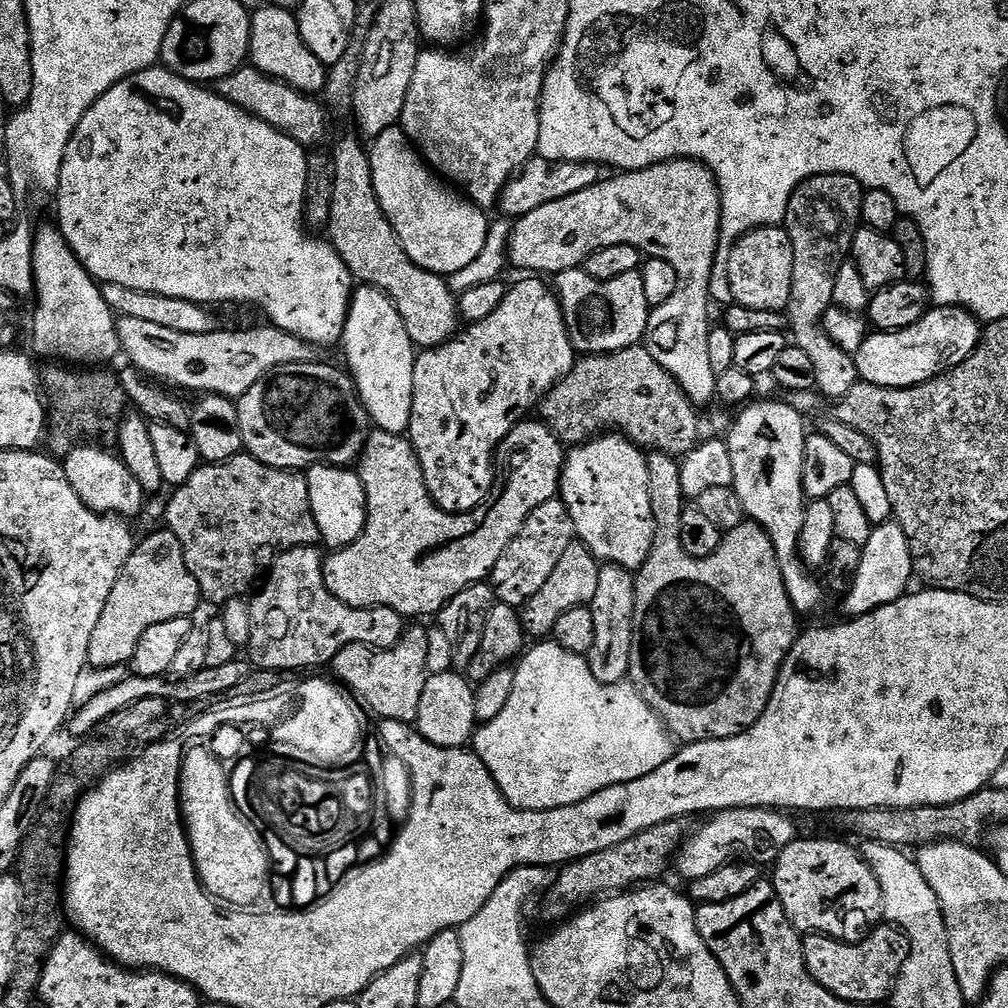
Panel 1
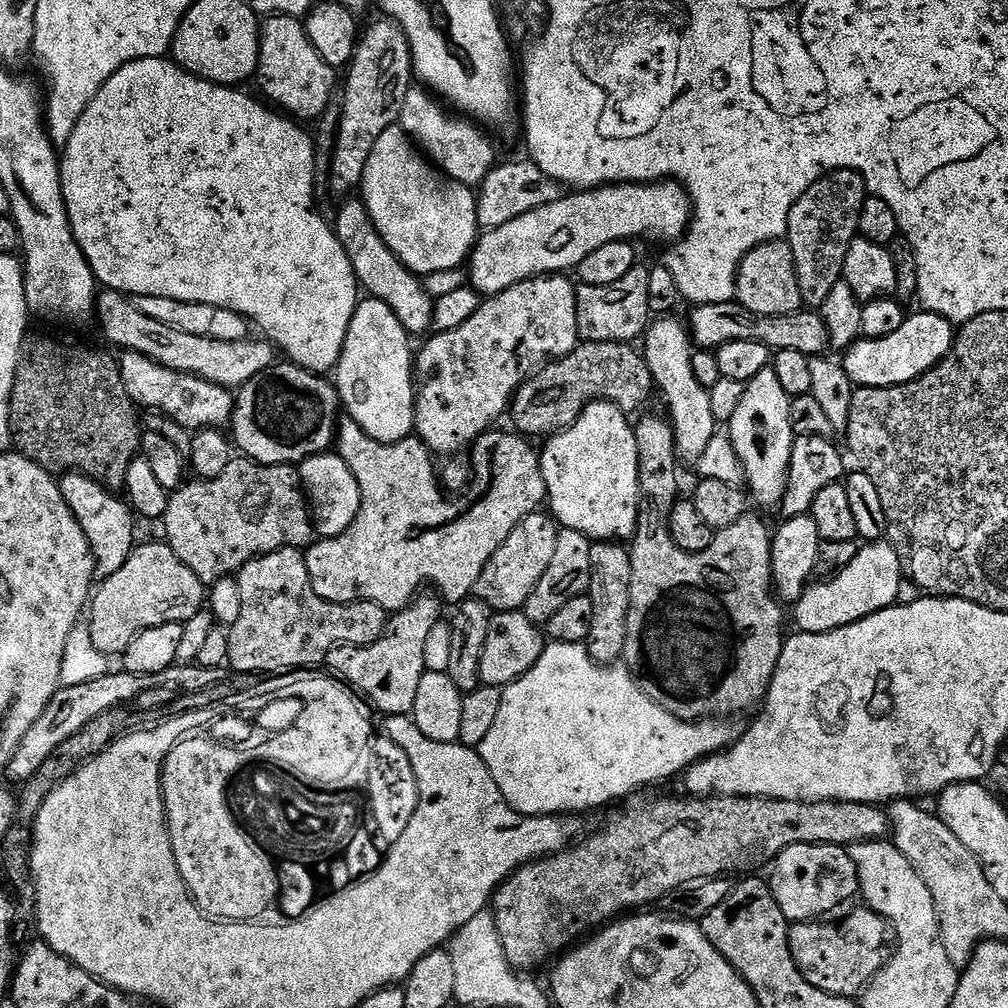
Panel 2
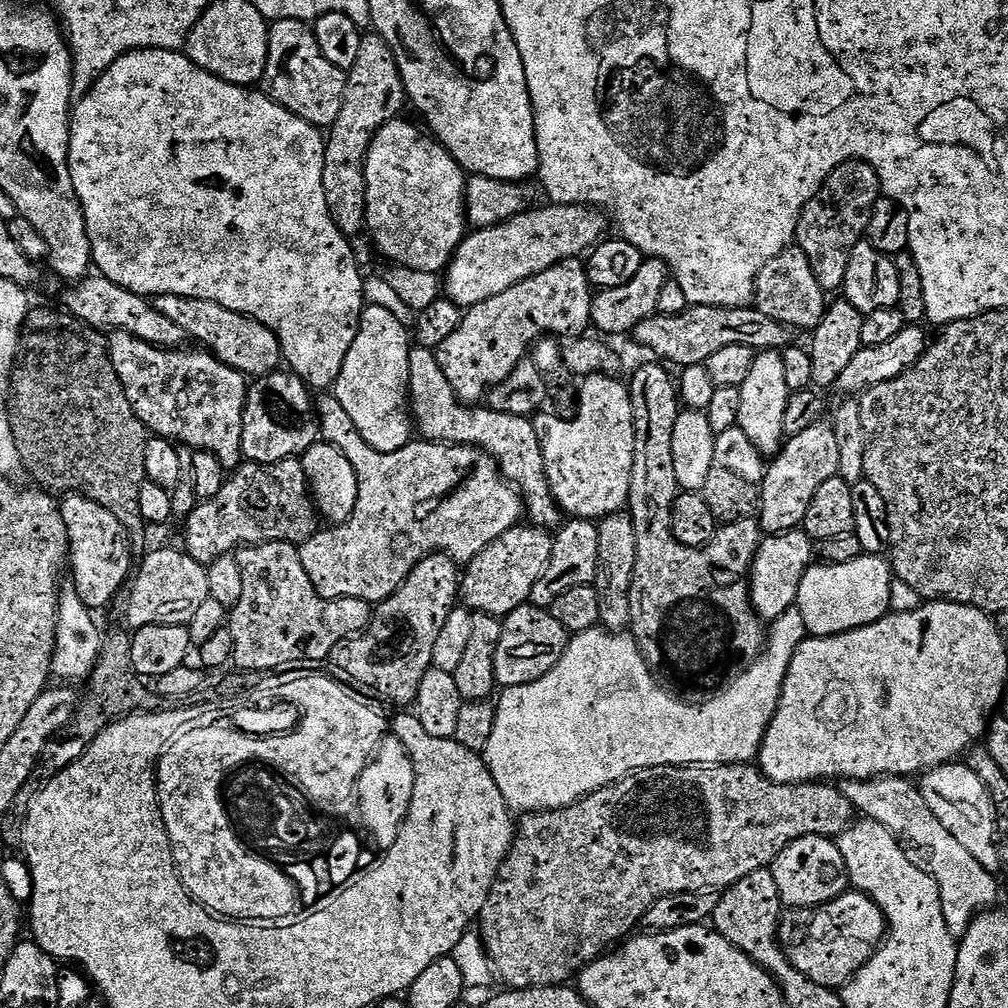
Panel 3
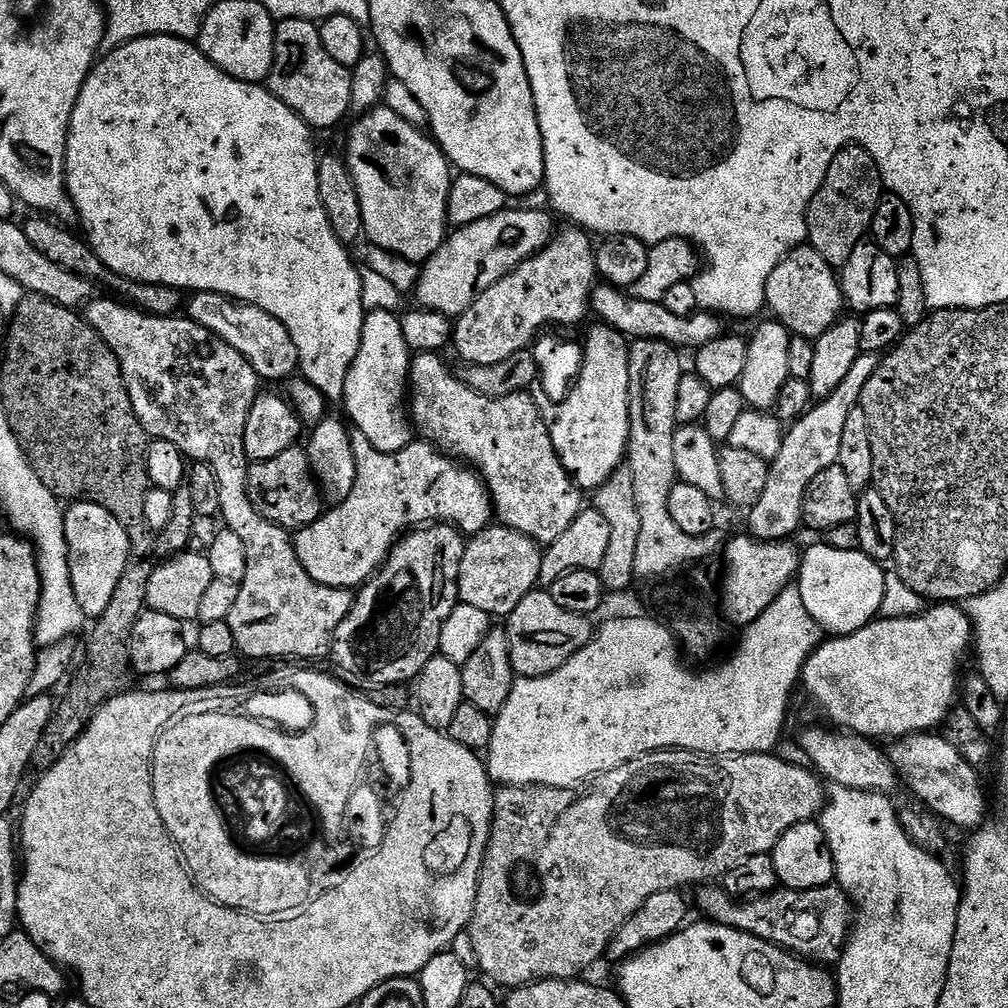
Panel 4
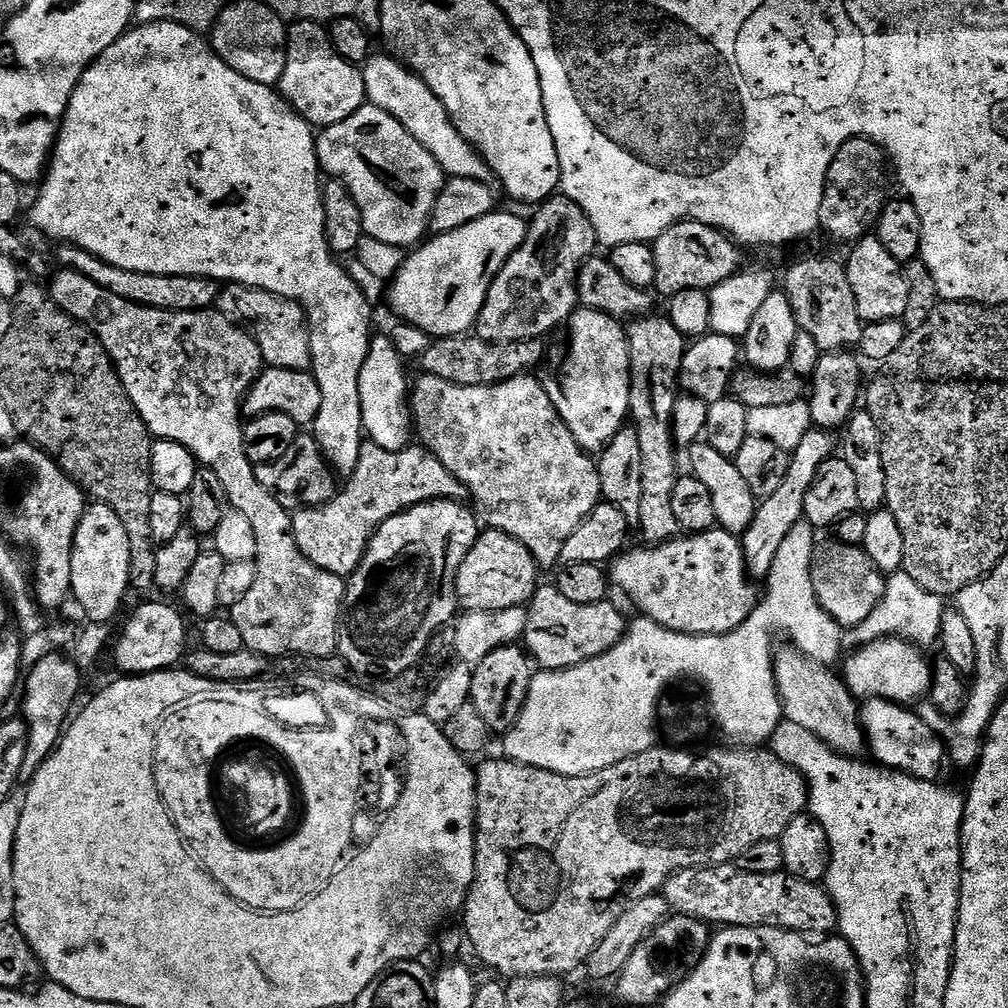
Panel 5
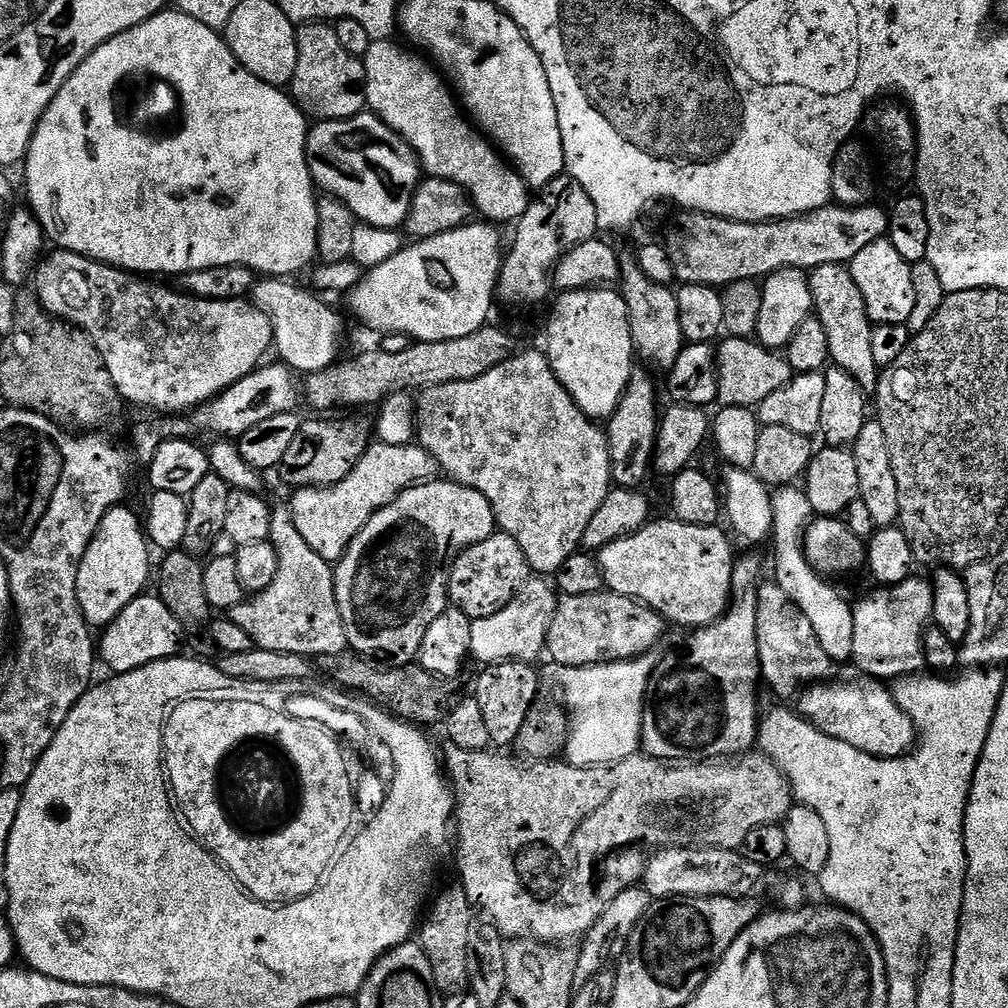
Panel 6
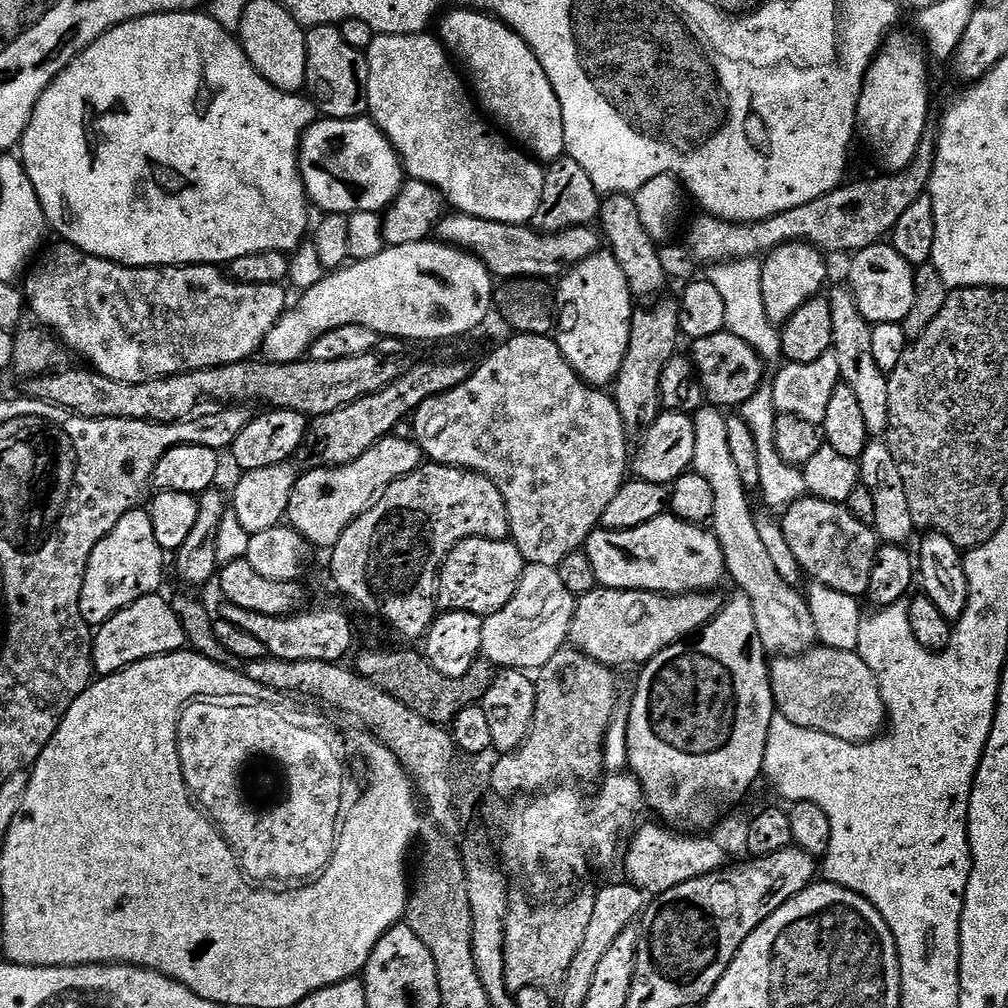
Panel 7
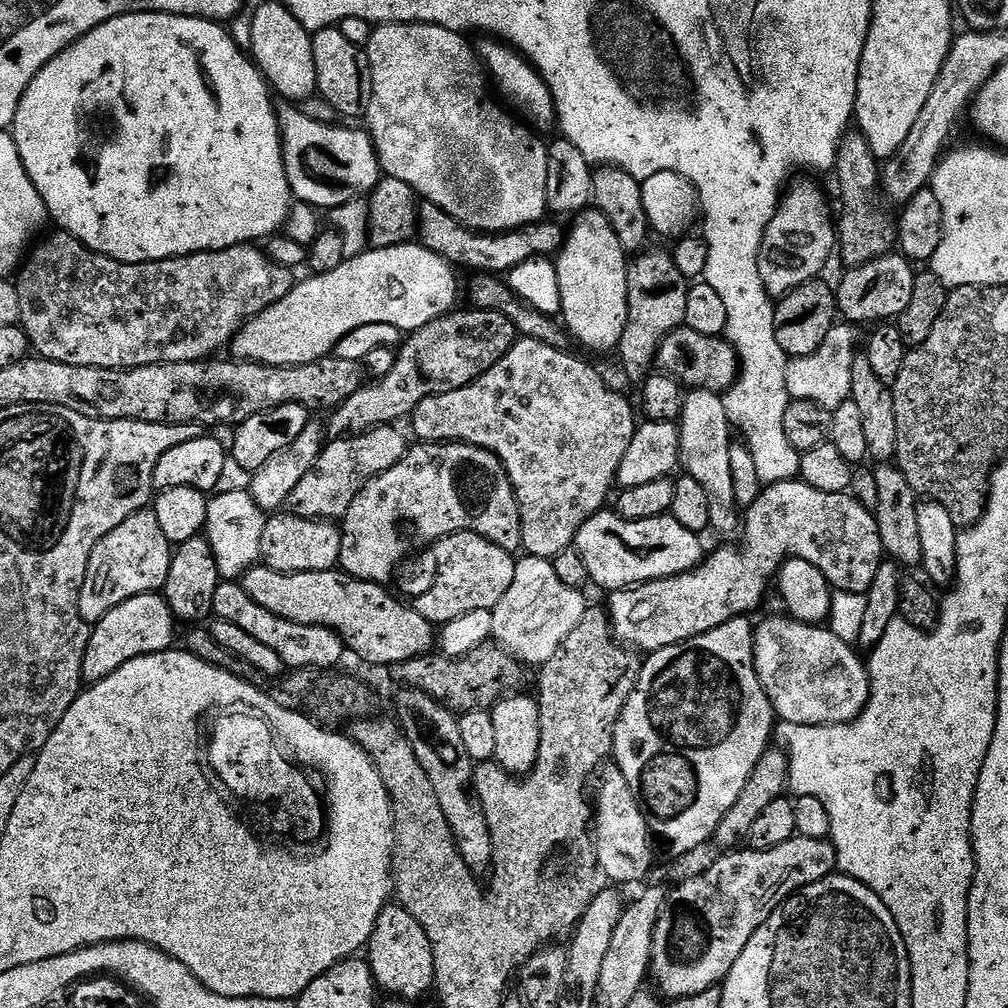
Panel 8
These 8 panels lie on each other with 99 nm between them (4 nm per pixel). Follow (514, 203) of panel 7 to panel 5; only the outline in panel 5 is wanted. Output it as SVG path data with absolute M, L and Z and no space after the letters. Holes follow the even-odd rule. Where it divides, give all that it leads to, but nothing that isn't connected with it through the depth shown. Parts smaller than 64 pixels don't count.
M371 55L368 63L363 65L367 103L386 110L386 114L402 122L402 126L406 126L406 130L414 138L418 138L418 142L422 142L422 146L426 146L430 154L434 154L434 162L442 166L445 177L457 176L487 181L490 176L487 162L470 146L470 142L466 142L466 138L458 134L458 130L450 122L450 114L446 114L446 106L438 102L434 90L430 90L430 86L426 86L426 82L418 78L418 74L414 74L395 56L383 55Z

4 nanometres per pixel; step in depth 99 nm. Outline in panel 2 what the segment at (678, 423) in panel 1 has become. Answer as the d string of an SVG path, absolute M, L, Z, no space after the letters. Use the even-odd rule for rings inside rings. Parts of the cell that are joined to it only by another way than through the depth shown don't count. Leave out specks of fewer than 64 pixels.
M586 340L576 345L574 351L559 357L555 362L549 362L539 369L531 378L521 384L520 389L512 397L510 405L511 427L517 433L528 438L547 438L565 428L577 420L582 410L593 400L609 400L629 414L635 413L635 408L640 408L648 399L654 396L654 381L648 363L639 351L632 349L633 345L628 342L594 342Z

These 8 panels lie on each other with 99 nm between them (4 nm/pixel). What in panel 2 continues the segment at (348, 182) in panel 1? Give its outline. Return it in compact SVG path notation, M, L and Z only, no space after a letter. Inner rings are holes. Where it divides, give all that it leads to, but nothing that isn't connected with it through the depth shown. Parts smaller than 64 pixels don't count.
M348 198L341 204L344 205L341 206L336 220L334 219L334 227L336 237L342 242L342 250L346 250L346 258L350 258L350 266L356 275L357 285L363 291L365 288L368 291L365 293L371 299L386 302L386 306L394 310L398 322L402 322L402 326L408 331L409 337L416 338L420 335L423 337L425 335L423 332L432 328L432 305L434 303L433 296L424 289L423 279L417 273L410 271L396 257L394 250L390 250L390 246L382 242L363 199Z

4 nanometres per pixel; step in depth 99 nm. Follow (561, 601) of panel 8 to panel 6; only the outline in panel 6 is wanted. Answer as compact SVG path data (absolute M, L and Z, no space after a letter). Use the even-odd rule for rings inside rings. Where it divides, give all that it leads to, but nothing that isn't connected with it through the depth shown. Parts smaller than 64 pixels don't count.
M538 576L530 578L515 598L498 614L472 621L471 657L475 657L486 666L508 660L533 663L545 651L557 602L557 591L547 579Z

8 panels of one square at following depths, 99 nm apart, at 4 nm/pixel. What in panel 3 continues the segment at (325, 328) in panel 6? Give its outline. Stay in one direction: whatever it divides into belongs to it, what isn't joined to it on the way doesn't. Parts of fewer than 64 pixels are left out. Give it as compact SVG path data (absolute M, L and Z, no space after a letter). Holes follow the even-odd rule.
M166 294L155 297L154 303L156 309L166 314L170 322L174 322L174 326L184 331L189 341L197 340L200 343L197 345L211 350L225 364L243 372L245 377L265 376L267 372L275 372L281 367L278 338L262 322L252 320L234 310L226 310L226 306L218 306L218 302L210 302L206 298Z

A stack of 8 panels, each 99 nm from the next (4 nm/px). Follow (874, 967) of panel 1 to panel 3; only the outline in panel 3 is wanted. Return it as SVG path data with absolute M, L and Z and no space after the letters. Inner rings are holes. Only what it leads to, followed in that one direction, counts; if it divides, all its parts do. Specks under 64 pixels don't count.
M846 890L815 907L788 908L778 929L780 949L796 971L810 982L833 990L843 989L885 939L884 911L867 894L855 890Z

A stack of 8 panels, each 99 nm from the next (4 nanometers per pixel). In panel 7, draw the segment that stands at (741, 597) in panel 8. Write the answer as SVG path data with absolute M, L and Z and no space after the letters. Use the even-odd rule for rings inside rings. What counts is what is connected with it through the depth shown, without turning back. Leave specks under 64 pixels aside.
M810 495L803 500L795 500L783 509L781 516L784 517L779 517L778 523L805 577L813 576L819 587L829 588L832 592L867 597L870 570L874 570L878 547L878 537L872 525L858 522L858 518L854 518L845 505L817 500ZM598 586L577 599L568 640L571 647L613 670L621 670L627 664L643 666L672 644L695 636L719 614L722 600L712 595L716 594L707 591L666 596L663 592L627 592Z

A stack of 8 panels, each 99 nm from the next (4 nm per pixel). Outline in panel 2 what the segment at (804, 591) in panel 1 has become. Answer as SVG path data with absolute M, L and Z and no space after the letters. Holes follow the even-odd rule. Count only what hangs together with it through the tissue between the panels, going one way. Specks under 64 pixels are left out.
M771 366L763 368L762 371L753 378L753 380L747 381L744 385L744 393L742 394L742 402L738 405L738 410L734 413L734 418L732 419L730 425L730 435L732 438L732 445L734 450L738 454L738 458L742 462L744 467L744 479L746 481L747 487L750 489L752 487L751 495L754 497L756 495L756 500L760 504L772 504L772 506L779 505L780 499L784 496L784 485L788 479L788 467L790 466L790 454L792 453L792 441L794 439L794 433L792 427L790 426L790 406L792 405L792 397L786 394L786 390L782 390L782 386L778 382L778 374L774 374L774 370Z

